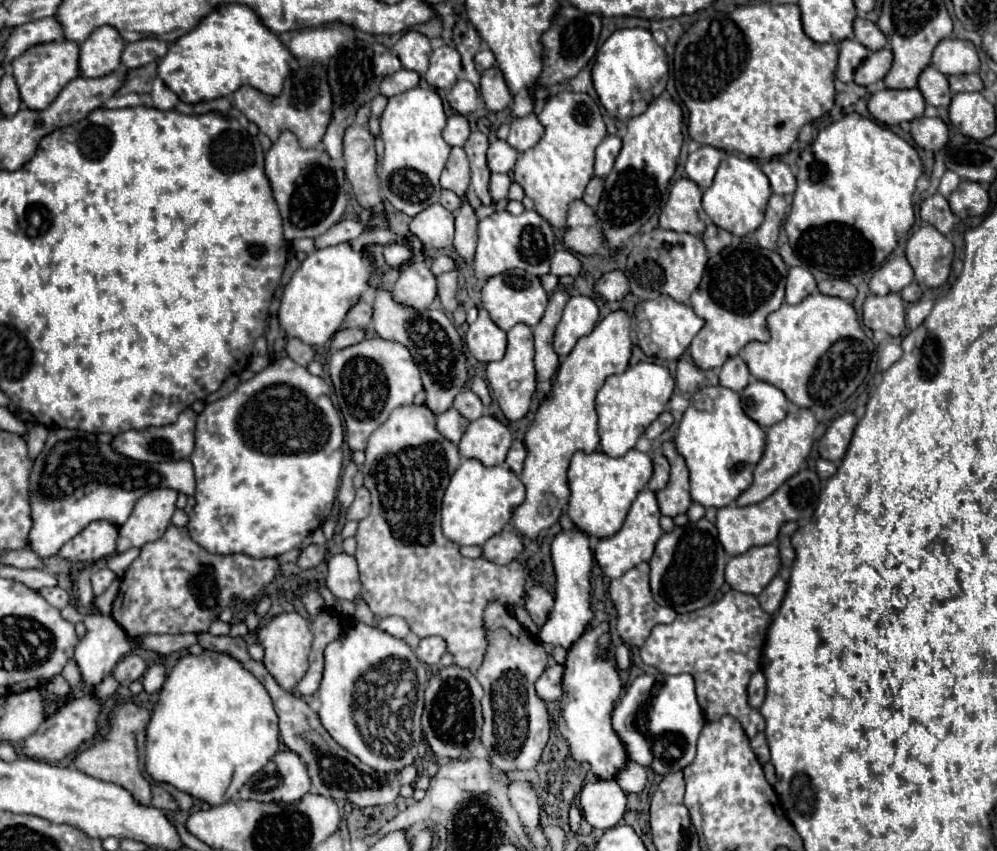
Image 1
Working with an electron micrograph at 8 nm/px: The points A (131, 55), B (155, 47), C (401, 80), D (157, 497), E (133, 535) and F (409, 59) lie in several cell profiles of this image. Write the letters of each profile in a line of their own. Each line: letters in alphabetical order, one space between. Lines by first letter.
A B
C
D E
F

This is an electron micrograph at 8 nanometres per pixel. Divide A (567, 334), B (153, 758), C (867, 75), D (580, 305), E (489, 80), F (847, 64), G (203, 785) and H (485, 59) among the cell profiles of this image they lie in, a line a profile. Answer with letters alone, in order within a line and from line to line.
A D
B G
C
E
F
H

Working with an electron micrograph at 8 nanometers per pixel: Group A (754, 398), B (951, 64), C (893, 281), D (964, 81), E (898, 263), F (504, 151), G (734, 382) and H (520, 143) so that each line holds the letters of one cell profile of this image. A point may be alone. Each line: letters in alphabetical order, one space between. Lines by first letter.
A
B
C E
D
F
G
H

